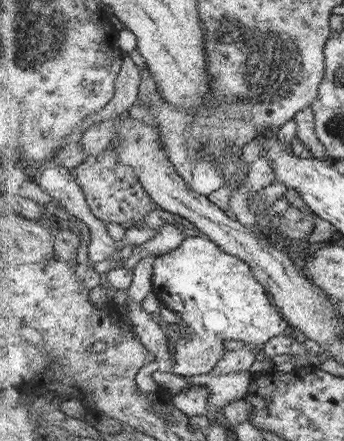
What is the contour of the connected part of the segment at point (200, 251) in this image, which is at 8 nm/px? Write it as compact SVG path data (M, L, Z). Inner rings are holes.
M194 233L172 252L151 255L155 258L152 290L191 328L191 332L182 329L174 334L175 374L182 377L213 374L227 352L228 340L263 345L289 325L266 289L253 277L252 267L243 258L228 254L203 233Z

